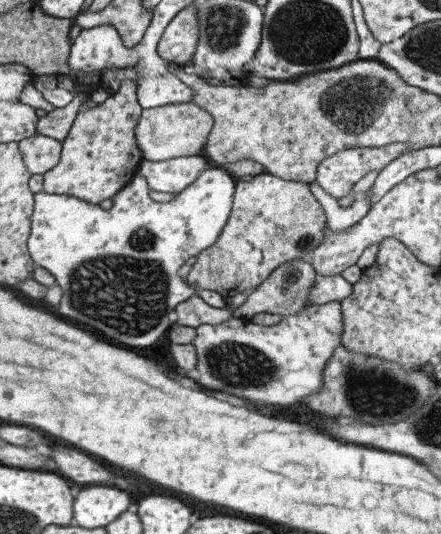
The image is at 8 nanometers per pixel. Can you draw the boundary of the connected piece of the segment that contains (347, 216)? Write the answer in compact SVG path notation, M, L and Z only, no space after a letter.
M313 180L308 185L311 195L323 208L327 222L326 226L332 232L340 232L341 230L346 230L347 228L354 226L370 208L369 193L360 197L360 199L354 198L352 204L343 209L338 206L336 199L333 196L330 196L316 184L316 181Z

